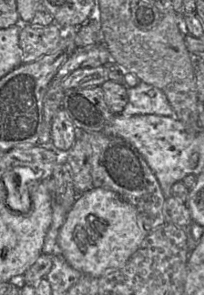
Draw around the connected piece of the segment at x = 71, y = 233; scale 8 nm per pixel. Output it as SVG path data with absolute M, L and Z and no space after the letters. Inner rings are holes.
M92 188L77 196L74 205L67 212L57 237L56 253L62 254L65 260L82 275L100 277L124 267L148 234L142 227L138 212L133 205L112 190Z

